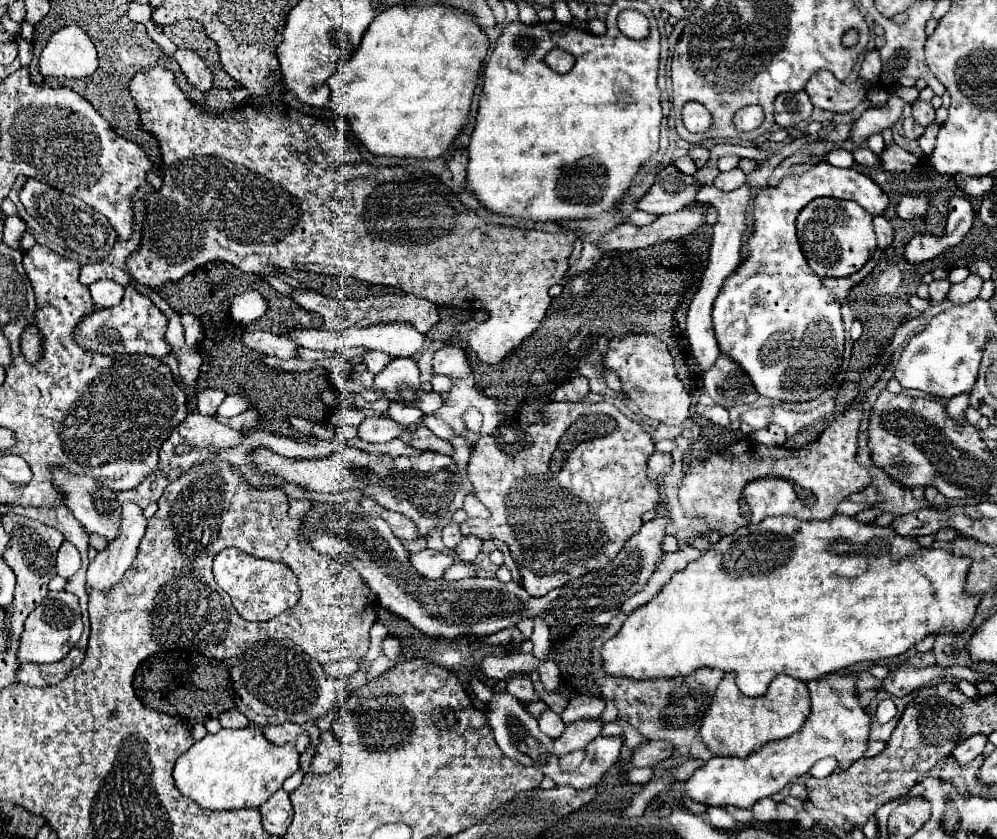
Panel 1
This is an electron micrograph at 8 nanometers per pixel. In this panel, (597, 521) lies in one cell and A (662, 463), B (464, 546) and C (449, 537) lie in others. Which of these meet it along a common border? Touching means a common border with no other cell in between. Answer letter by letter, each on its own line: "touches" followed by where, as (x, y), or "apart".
A: touches (646, 475)
B: touches (474, 535)
C: touches (460, 531)

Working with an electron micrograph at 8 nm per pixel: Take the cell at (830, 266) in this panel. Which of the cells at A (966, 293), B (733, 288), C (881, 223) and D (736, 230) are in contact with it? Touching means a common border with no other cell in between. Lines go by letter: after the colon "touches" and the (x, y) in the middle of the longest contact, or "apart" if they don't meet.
A: apart
B: touches (804, 207)
C: touches (874, 232)
D: apart

